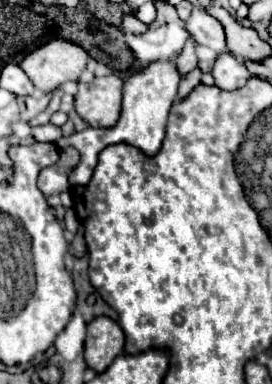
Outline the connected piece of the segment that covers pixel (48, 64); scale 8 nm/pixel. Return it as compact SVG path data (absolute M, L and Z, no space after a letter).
M52 40L28 54L20 68L38 90L54 92L64 82L78 82L86 62L88 54L80 46L68 40Z

